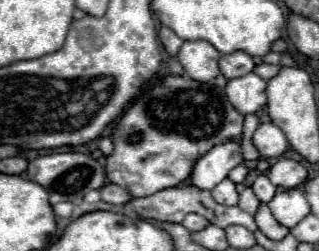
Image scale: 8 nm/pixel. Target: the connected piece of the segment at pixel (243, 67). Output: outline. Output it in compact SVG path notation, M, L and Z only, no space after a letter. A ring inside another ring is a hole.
M234 51L230 55L222 55L220 57L220 71L226 79L234 79L234 77L242 77L246 73L250 73L254 69L254 61L248 53L244 51Z

